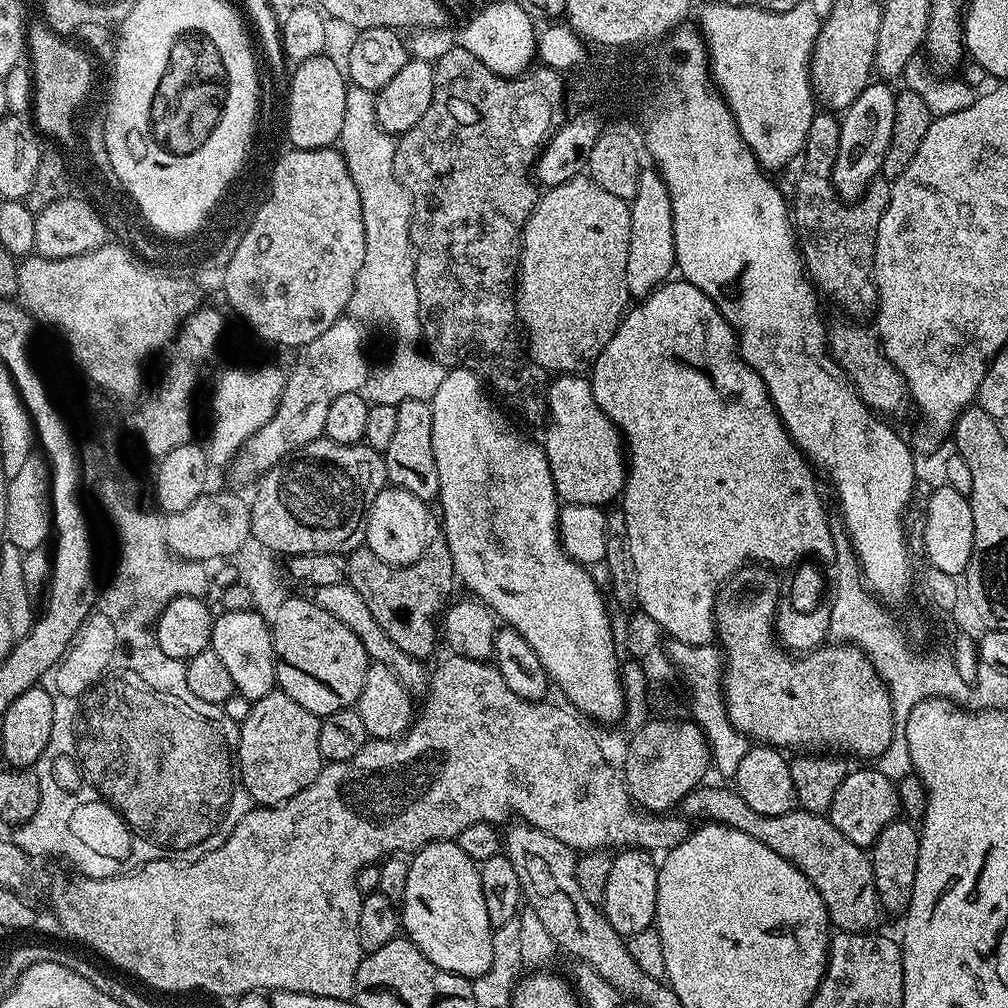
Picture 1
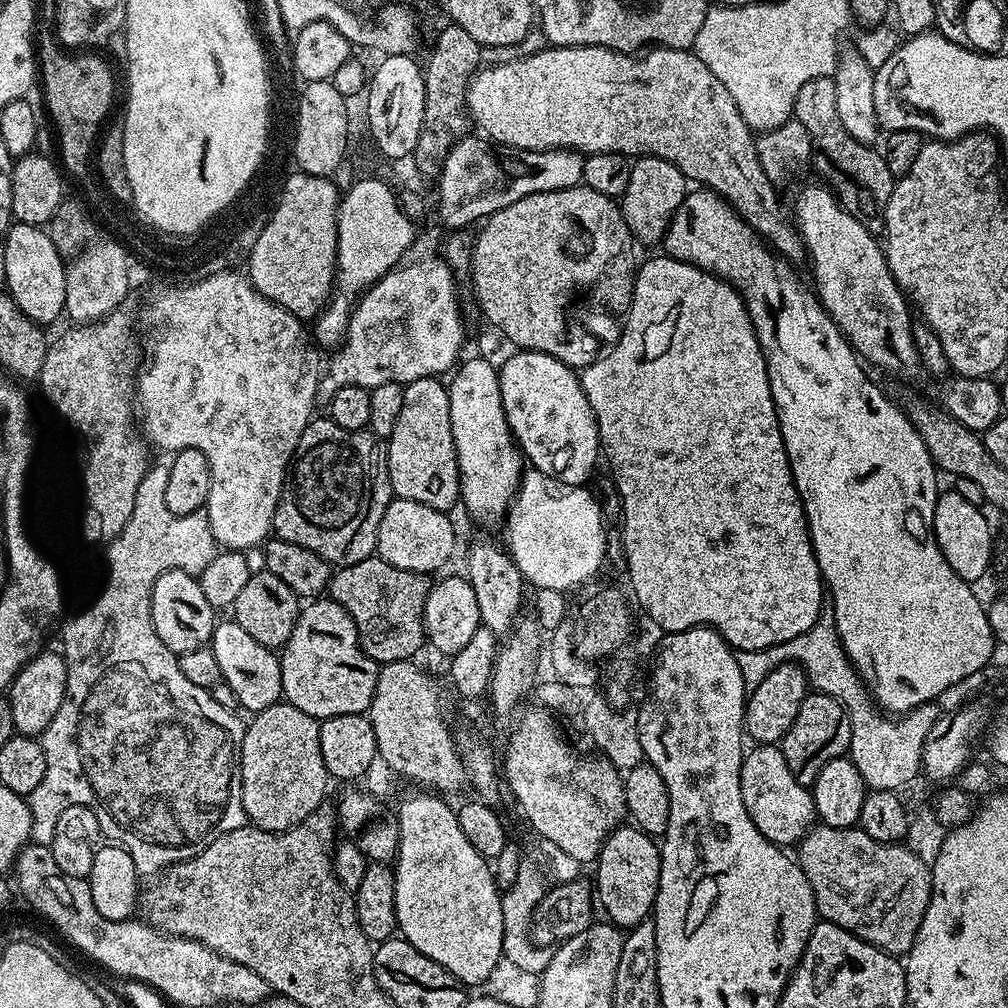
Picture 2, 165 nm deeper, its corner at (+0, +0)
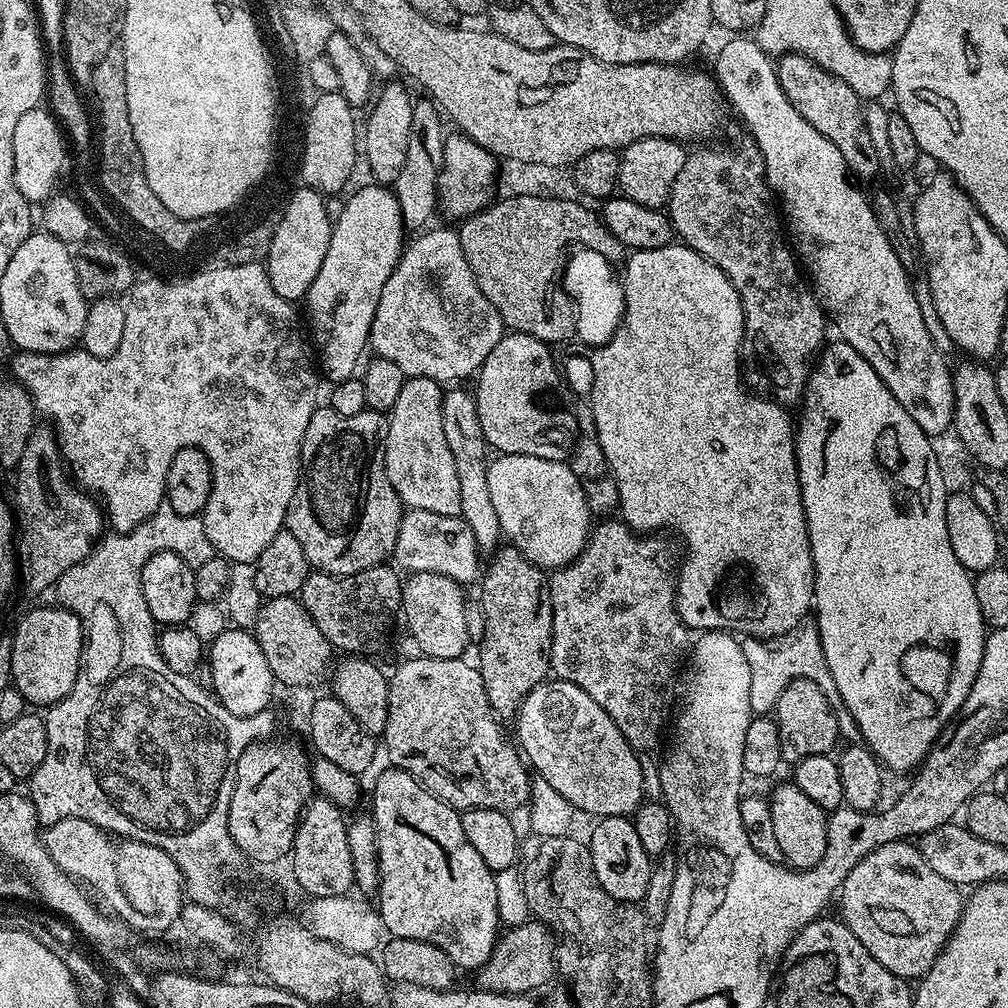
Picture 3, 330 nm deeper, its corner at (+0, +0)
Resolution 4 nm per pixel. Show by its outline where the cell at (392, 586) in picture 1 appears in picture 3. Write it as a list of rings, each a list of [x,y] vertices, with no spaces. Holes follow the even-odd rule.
[[[387,563],[376,564],[372,568],[362,570],[358,574],[349,576],[332,576],[328,572],[313,571],[306,578],[302,590],[298,594],[301,606],[314,618],[314,626],[322,630],[326,642],[333,649],[344,651],[344,654],[372,654],[376,652],[388,640],[392,632],[392,623],[398,620],[401,611],[400,594],[402,591],[402,576],[395,567],[388,568]]]

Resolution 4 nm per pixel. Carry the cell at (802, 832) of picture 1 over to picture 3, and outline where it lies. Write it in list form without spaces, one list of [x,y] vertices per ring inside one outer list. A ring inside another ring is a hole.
[[[895,840],[866,854],[862,862],[846,874],[844,885],[838,893],[838,904],[840,900],[840,910],[844,914],[842,923],[852,931],[854,938],[858,938],[858,942],[862,942],[862,946],[866,946],[866,950],[870,950],[870,954],[886,966],[886,970],[904,980],[916,982],[932,969],[938,954],[956,929],[965,906],[962,896],[960,900],[960,892],[957,885],[946,882],[942,874],[930,870],[915,843]]]

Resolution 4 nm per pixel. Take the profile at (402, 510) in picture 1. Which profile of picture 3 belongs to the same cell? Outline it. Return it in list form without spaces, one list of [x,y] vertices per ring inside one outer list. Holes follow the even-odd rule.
[[[417,508],[405,511],[398,526],[398,542],[394,553],[394,560],[397,560],[395,563],[405,573],[429,572],[430,574],[442,574],[446,578],[454,578],[454,582],[458,582],[462,586],[468,586],[472,579],[475,581],[481,575],[482,560],[480,564],[480,559],[482,559],[482,553],[480,547],[476,545],[474,533],[470,531],[470,526],[466,526],[466,522],[461,520],[459,516],[430,514],[430,510],[418,510]]]

